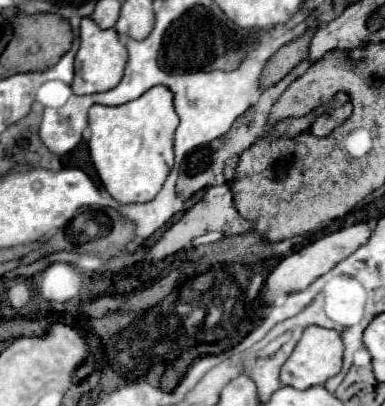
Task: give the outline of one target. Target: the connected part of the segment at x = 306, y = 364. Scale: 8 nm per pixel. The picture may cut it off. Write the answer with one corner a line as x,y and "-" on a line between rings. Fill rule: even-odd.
307,326
293,354
287,358
287,362
281,368
281,384
293,386
297,390
307,390
311,386
325,384
331,376
335,376
341,370
341,360
343,360
341,334
337,330
329,330
321,326

